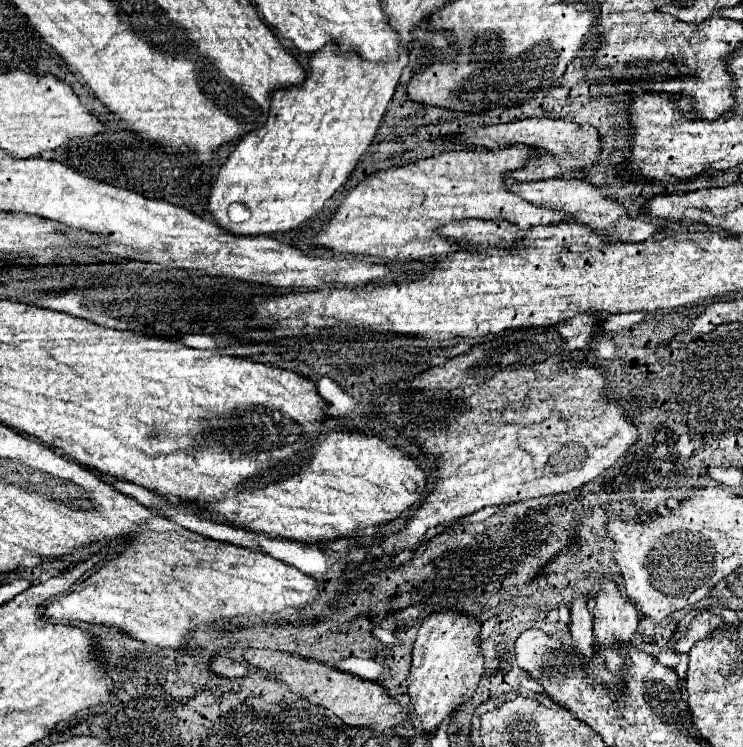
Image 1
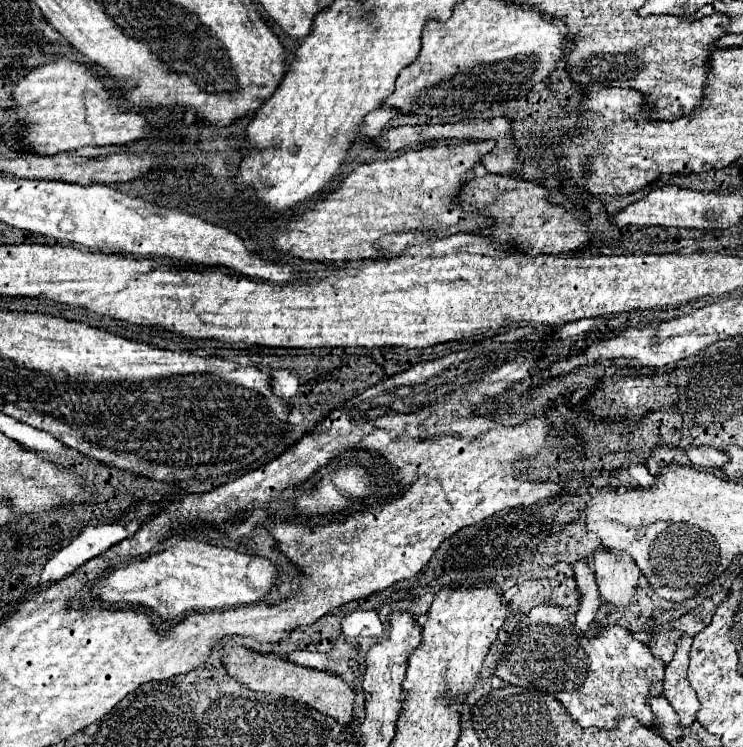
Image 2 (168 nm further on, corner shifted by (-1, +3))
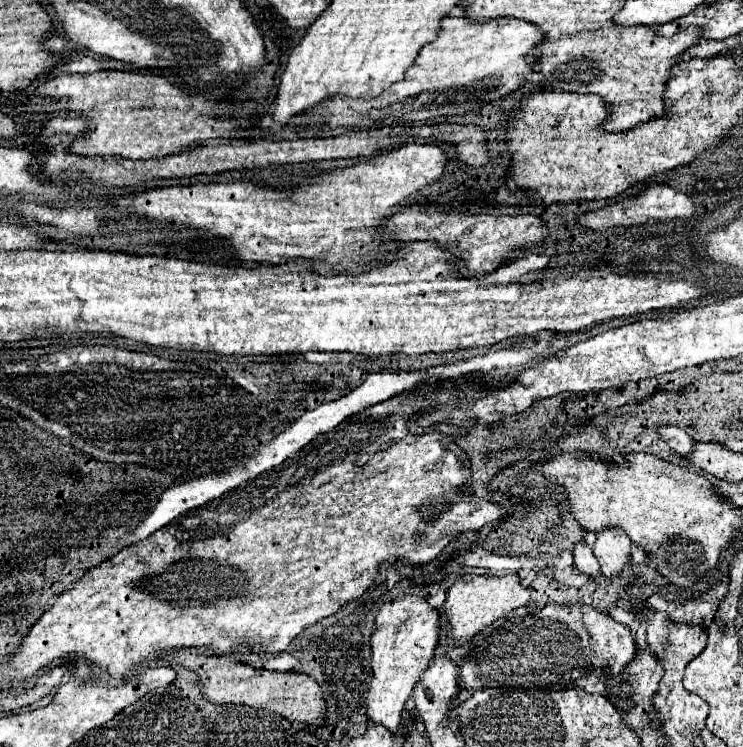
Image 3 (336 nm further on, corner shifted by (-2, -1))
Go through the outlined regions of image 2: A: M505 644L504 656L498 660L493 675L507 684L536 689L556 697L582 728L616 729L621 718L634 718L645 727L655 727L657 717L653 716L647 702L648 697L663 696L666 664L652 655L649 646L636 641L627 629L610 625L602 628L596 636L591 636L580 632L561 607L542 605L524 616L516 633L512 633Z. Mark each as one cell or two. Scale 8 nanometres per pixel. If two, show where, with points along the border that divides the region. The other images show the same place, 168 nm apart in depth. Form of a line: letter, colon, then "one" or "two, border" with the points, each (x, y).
A: one

